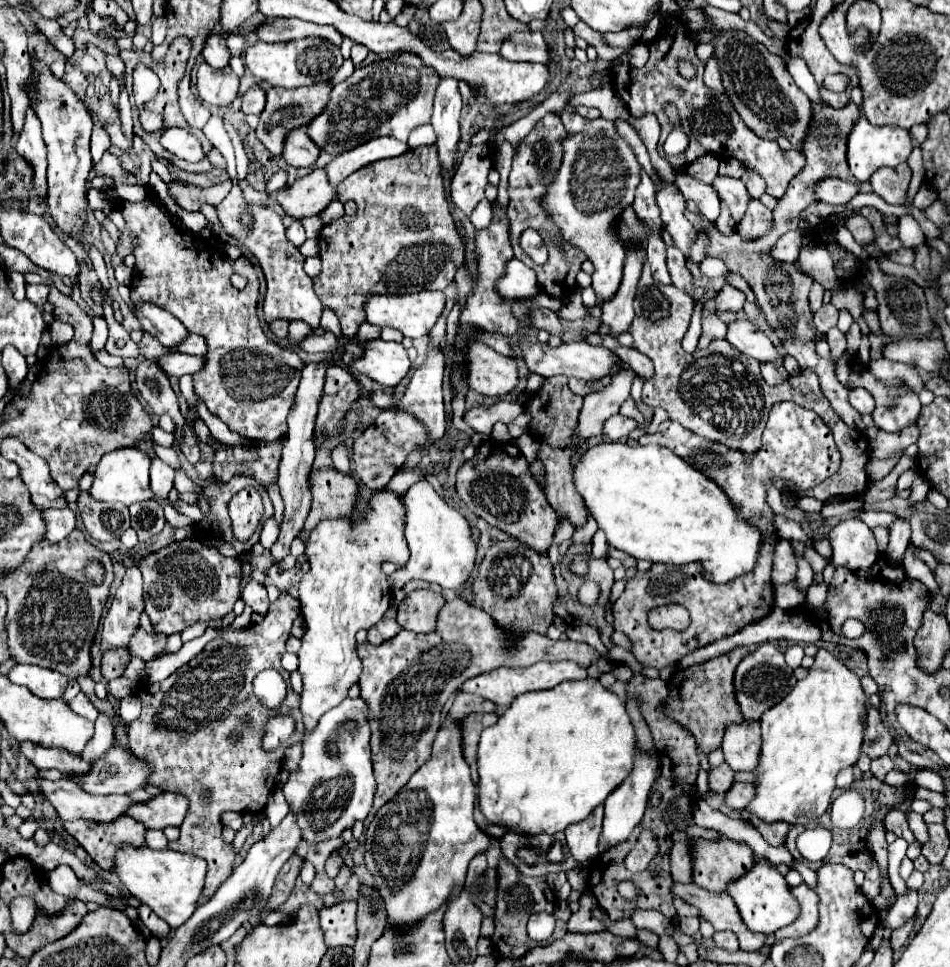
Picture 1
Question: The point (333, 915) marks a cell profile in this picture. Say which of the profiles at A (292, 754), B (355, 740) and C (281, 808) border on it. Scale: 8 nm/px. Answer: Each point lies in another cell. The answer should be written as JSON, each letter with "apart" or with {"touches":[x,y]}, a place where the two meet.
{"A":"apart","B":"apart","C":"apart"}

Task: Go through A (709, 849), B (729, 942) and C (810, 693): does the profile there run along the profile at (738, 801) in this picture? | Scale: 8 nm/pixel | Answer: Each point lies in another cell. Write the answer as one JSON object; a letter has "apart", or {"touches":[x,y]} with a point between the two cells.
{"A":"apart","B":"apart","C":{"touches":[751,798]}}

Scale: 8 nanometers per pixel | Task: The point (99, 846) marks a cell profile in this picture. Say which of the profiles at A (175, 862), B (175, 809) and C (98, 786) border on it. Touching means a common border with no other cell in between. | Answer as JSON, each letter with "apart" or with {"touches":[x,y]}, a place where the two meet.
{"A":{"touches":[120,846]},"B":{"touches":[136,820]},"C":"apart"}

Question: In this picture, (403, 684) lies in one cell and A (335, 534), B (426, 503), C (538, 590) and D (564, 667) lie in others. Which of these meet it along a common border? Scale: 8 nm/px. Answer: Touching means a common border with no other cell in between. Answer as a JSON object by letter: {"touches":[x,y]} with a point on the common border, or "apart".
{"A":{"touches":[360,660]},"B":{"touches":[451,589]},"C":{"touches":[503,625]},"D":{"touches":[522,666]}}

